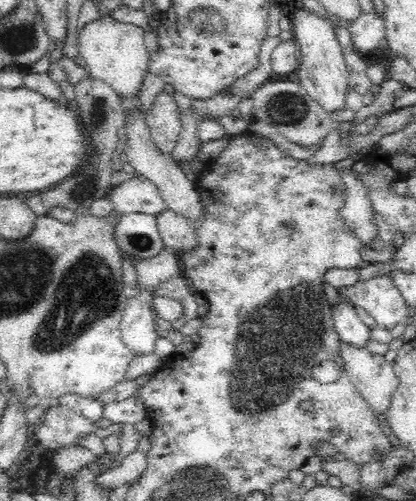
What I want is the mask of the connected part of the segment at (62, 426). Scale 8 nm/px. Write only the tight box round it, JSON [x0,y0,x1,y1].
[36,404,93,455]

